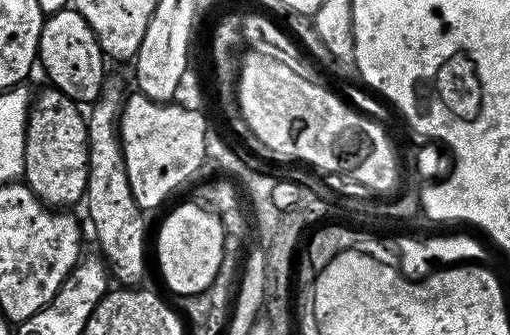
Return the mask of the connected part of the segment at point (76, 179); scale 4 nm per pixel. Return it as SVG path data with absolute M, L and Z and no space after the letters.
M54 88L32 101L27 116L23 173L44 203L75 202L87 193L87 123L75 99Z

